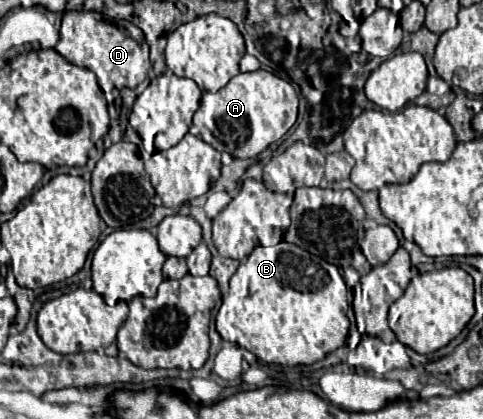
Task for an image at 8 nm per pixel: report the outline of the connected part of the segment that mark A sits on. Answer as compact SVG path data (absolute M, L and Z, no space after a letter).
M264 69L238 73L216 93L204 93L194 115L190 133L212 145L216 151L226 151L240 159L250 159L262 153L270 143L278 141L298 117L299 97L294 87Z

